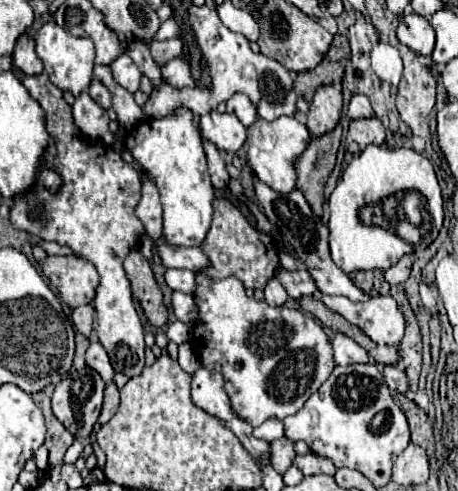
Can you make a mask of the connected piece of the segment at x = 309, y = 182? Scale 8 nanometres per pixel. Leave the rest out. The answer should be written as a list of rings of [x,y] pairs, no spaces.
[[[336,127],[334,131],[312,139],[306,151],[294,163],[298,175],[296,189],[302,191],[302,195],[308,199],[310,207],[314,209],[314,215],[318,217],[322,217],[324,183],[328,181],[334,169],[340,137],[342,137],[342,129]]]

